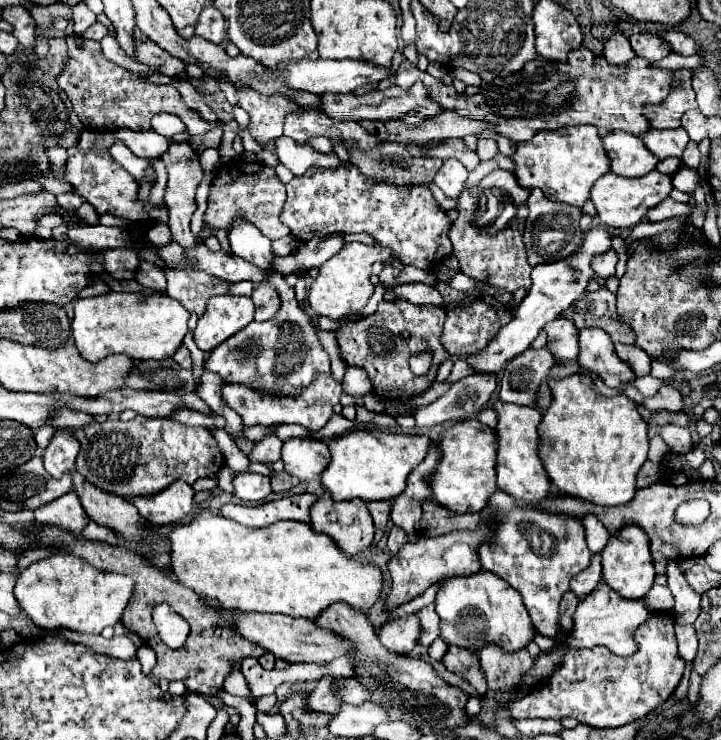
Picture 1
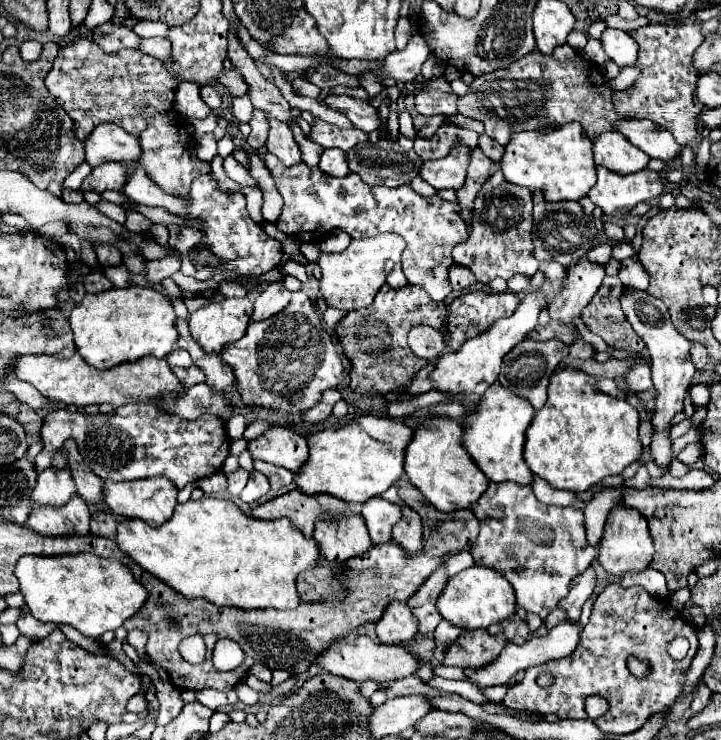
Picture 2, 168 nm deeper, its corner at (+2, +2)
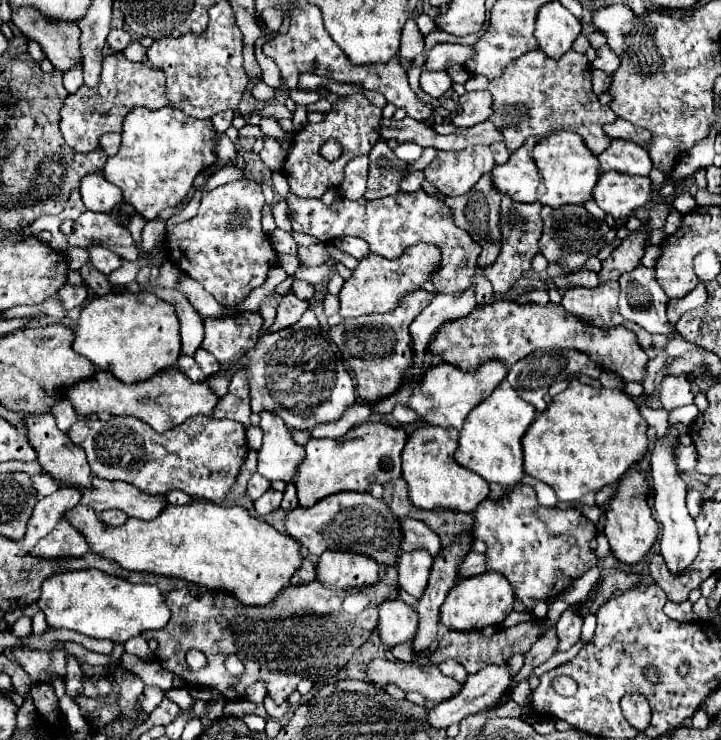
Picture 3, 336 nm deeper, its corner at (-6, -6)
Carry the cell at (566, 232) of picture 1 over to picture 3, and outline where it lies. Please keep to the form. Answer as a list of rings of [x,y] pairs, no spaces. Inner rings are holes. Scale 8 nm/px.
[[[564,205],[560,209],[542,209],[542,221],[544,231],[540,237],[540,253],[546,257],[550,265],[560,265],[562,269],[580,269],[592,255],[598,255],[598,251],[606,245],[606,233],[610,227],[606,221],[596,221],[582,205]]]

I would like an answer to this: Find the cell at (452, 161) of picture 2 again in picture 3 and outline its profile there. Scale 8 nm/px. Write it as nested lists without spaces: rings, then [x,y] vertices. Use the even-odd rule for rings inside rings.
[[[476,145],[464,151],[438,151],[434,161],[424,169],[424,175],[440,193],[454,197],[468,193],[492,167],[492,151],[484,145]]]

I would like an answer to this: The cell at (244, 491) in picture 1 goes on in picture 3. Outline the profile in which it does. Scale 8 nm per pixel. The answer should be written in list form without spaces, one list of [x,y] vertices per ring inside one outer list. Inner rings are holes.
[[[268,489],[260,499],[254,501],[254,511],[256,511],[258,517],[262,517],[262,515],[272,513],[274,509],[278,509],[280,501],[282,501],[282,493],[276,491],[276,489]]]

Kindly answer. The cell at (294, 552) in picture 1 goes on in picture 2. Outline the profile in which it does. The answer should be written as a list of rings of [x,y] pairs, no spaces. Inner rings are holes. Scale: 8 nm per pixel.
[[[204,497],[198,501],[178,503],[172,519],[162,527],[150,527],[142,519],[122,519],[116,527],[116,543],[120,551],[136,559],[138,565],[168,583],[172,589],[186,597],[202,597],[216,605],[240,609],[292,609],[298,607],[300,595],[296,593],[296,575],[318,563],[320,551],[314,539],[304,539],[288,519],[260,521],[244,515],[232,501]]]

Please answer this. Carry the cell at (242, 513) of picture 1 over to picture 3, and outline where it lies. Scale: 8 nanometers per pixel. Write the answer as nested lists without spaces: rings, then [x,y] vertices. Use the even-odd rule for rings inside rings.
[[[344,491],[340,495],[330,495],[320,499],[312,507],[296,507],[286,513],[284,527],[290,537],[298,539],[302,547],[320,557],[326,549],[366,553],[374,557],[380,565],[394,565],[396,551],[400,547],[400,525],[386,503],[376,501],[370,493]]]

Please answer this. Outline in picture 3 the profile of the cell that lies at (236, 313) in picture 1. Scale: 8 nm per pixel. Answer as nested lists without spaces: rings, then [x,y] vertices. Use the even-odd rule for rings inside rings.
[[[244,311],[232,317],[208,317],[204,319],[202,347],[216,357],[220,367],[232,367],[256,345],[262,323],[264,319],[258,311]]]

